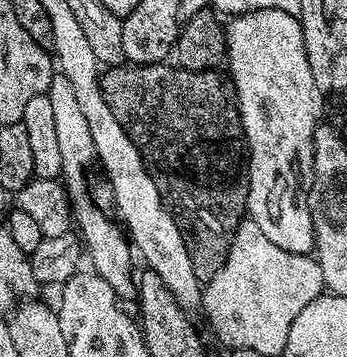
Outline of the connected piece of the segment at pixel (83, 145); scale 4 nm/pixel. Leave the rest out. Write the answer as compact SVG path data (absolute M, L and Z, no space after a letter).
M60 73L55 74L54 80L50 83L48 94L52 101L56 138L60 144L61 178L64 180L66 193L70 196L72 219L80 232L85 254L88 259L94 262L91 263L92 270L100 277L104 277L104 281L108 281L108 285L112 285L112 289L118 294L119 300L133 300L136 295L136 275L130 272L132 244L129 238L120 230L119 224L113 218L110 220L90 200L90 195L86 192L86 170L89 169L90 162L92 164L95 162L96 156L92 145L92 133L88 129L88 120L86 120L80 105L76 102L76 92L72 89L72 81L68 81Z

